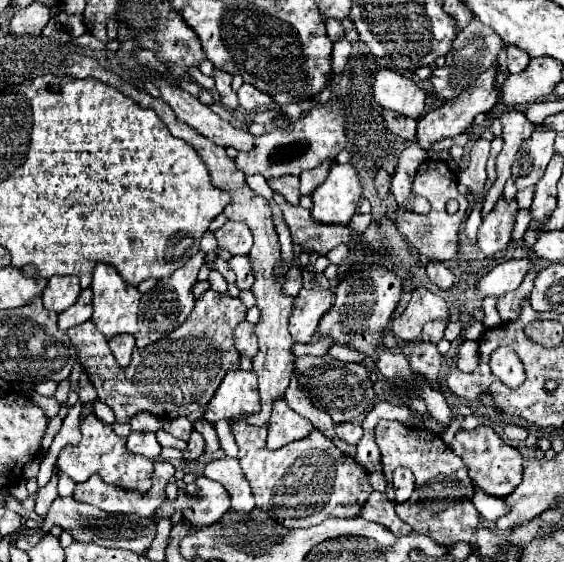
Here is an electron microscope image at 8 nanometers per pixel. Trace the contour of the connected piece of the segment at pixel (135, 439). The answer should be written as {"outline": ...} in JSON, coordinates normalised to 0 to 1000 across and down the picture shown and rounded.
{"outline":[[[238,769],[227,776],[223,783],[223,797],[234,804],[234,808],[245,808],[245,811],[255,811],[262,819],[277,819],[280,808],[284,808],[284,790],[277,783],[277,776],[270,769]]]}

